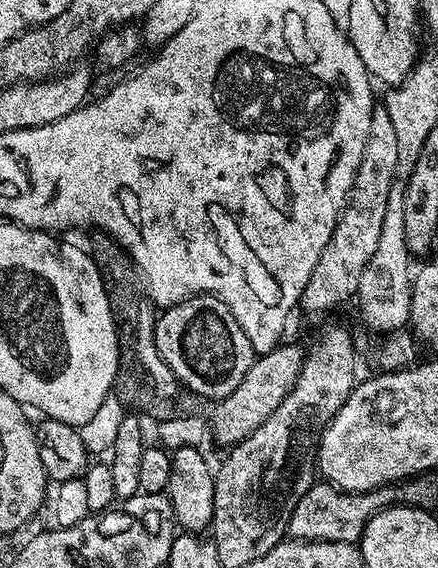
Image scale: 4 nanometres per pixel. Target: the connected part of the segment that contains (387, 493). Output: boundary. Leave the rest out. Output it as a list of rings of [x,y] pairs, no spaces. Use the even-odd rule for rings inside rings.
[[[314,483],[310,491],[306,491],[302,499],[298,499],[294,515],[290,515],[287,536],[297,541],[359,542],[368,520],[397,500],[394,490],[395,488],[385,487],[370,493],[341,493],[330,484]]]

